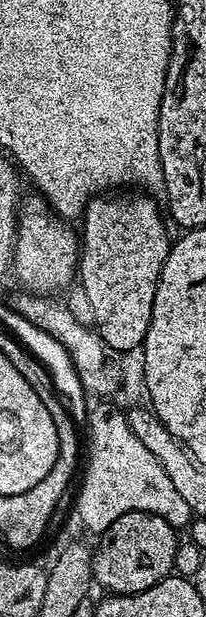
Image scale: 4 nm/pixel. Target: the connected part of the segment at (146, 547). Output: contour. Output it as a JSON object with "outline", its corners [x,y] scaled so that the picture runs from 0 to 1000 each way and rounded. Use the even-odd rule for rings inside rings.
{"outline":[[[636,828],[617,835],[578,835],[510,856],[510,862],[466,872],[471,890],[447,891],[451,900],[451,938],[481,950],[495,948],[529,964],[583,964],[592,961],[689,961],[733,951],[752,951],[806,935],[840,929],[840,908],[850,893],[869,882],[845,853],[811,849],[772,835],[748,831],[680,831]]]}

